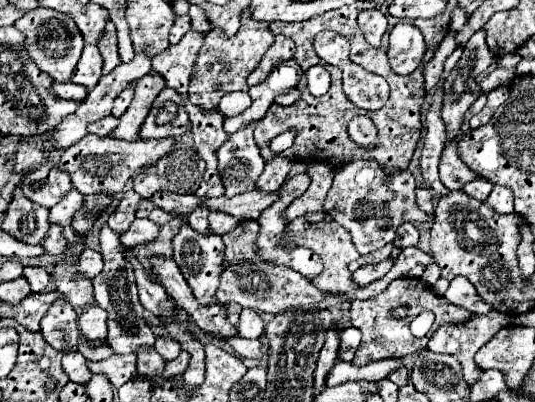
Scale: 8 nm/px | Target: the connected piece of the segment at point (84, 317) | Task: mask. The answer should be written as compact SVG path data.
M87 305L79 315L79 327L87 341L107 339L107 311L99 305Z

